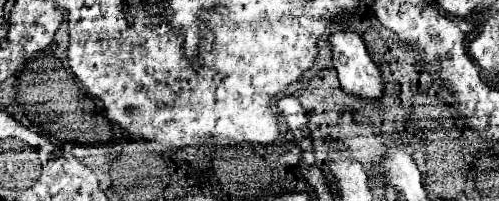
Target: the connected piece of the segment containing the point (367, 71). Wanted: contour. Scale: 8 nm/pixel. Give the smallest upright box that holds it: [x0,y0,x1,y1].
[331,31,383,101]

